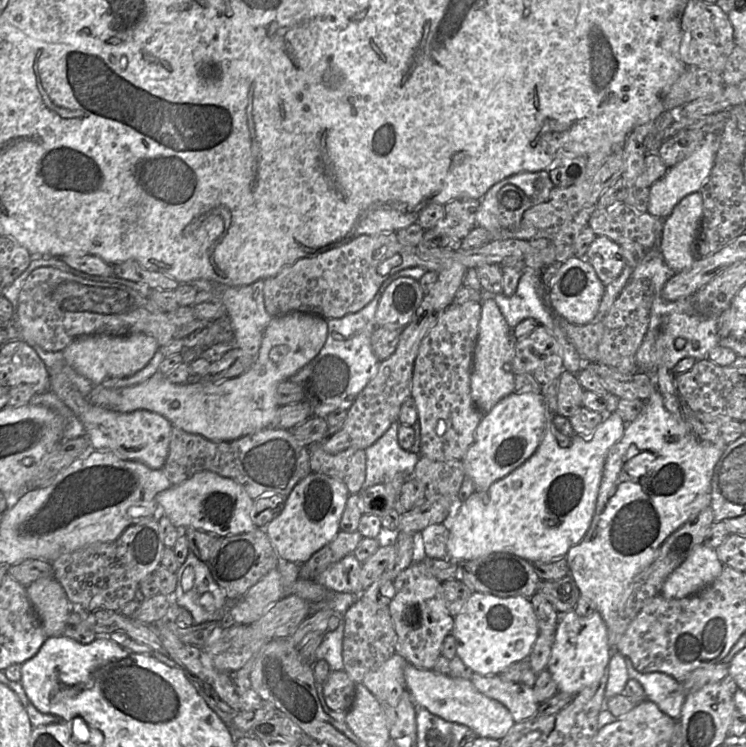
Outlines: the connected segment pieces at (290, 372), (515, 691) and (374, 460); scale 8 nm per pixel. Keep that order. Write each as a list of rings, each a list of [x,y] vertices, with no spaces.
[[[290,312],[272,318],[264,331],[254,363],[238,377],[215,383],[173,384],[163,375],[156,374],[148,380],[130,387],[108,389],[102,388],[101,385],[94,386],[87,399],[95,406],[115,412],[147,410],[157,413],[166,418],[172,427],[177,427],[190,434],[201,435],[211,441],[233,441],[275,425],[275,418],[280,407],[277,402],[277,386],[280,382],[289,380],[318,355],[326,342],[327,335],[327,319],[311,313]]]
[[[473,673],[470,677],[474,686],[484,695],[502,703],[519,723],[533,717],[539,707],[533,687],[520,682],[508,682],[496,676]]]
[[[398,422],[371,446],[366,448],[366,476],[361,491],[376,484],[389,482],[396,474],[413,476],[420,456],[403,450],[398,443]]]

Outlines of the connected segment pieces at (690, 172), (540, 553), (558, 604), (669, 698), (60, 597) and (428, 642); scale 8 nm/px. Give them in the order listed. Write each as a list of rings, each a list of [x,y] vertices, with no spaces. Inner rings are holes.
[[[707,133],[701,145],[692,154],[677,165],[669,167],[666,174],[650,187],[648,212],[658,218],[666,219],[685,196],[700,192],[710,175],[719,145],[719,133]]]
[[[546,410],[545,433],[532,456],[487,491],[474,492],[461,503],[449,529],[447,558],[474,560],[492,553],[509,553],[530,562],[566,558],[569,549],[584,538],[590,527],[607,453],[622,437],[627,424],[616,411],[601,414],[603,421],[590,435],[565,436],[553,425],[555,415]]]
[[[570,575],[558,580],[541,580],[538,591],[544,595],[559,614],[572,610],[580,597],[580,591]]]
[[[628,657],[624,658],[629,677],[642,685],[646,699],[654,702],[662,712],[679,721],[686,696],[681,683],[663,672],[639,672]]]
[[[39,578],[26,587],[28,597],[48,637],[61,636],[71,613],[71,604],[54,578]]]
[[[413,562],[395,578],[393,584],[395,595],[389,610],[396,632],[396,653],[418,668],[432,670],[441,655],[444,639],[454,625],[454,617],[443,599],[442,582],[421,563]]]

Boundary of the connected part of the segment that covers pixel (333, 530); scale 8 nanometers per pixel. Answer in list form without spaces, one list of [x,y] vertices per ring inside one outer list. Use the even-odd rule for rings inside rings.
[[[311,472],[300,480],[286,496],[281,513],[264,528],[279,558],[301,565],[331,542],[340,531],[348,497],[345,484],[327,475]]]

